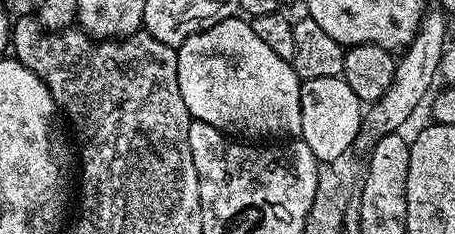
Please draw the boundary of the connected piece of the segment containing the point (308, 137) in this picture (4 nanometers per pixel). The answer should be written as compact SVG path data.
M342 76L305 79L301 83L299 103L302 104L300 138L319 163L330 163L355 145L363 125L364 112L360 98L355 96Z

